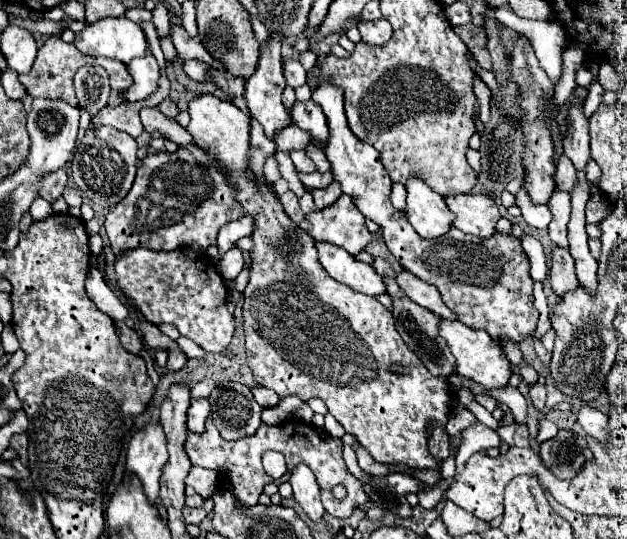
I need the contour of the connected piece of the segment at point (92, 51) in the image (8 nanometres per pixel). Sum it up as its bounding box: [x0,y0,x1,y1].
[74,16,148,64]

